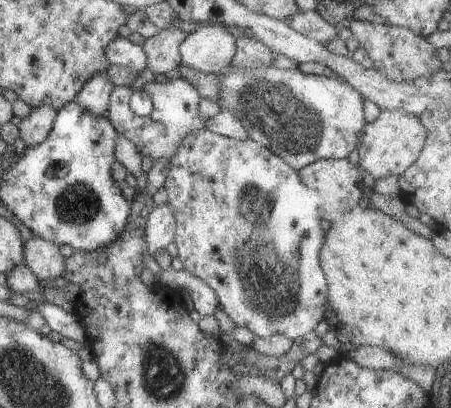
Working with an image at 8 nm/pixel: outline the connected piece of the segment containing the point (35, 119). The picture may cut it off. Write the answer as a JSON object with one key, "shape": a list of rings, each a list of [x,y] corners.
{"shape":[[[40,104],[31,108],[31,112],[17,124],[19,138],[26,147],[38,145],[44,141],[55,118],[55,109],[50,105]]]}

